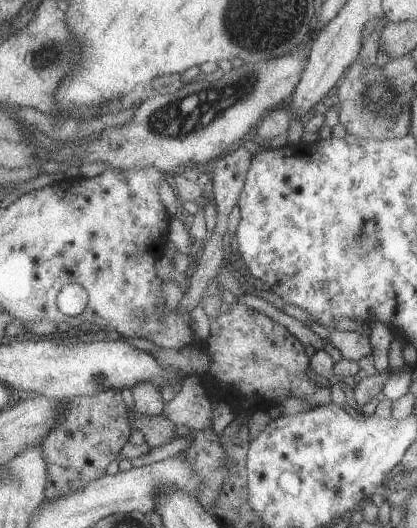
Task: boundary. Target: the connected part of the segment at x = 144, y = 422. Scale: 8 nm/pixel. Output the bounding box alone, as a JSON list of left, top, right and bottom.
[129,407,175,448]

